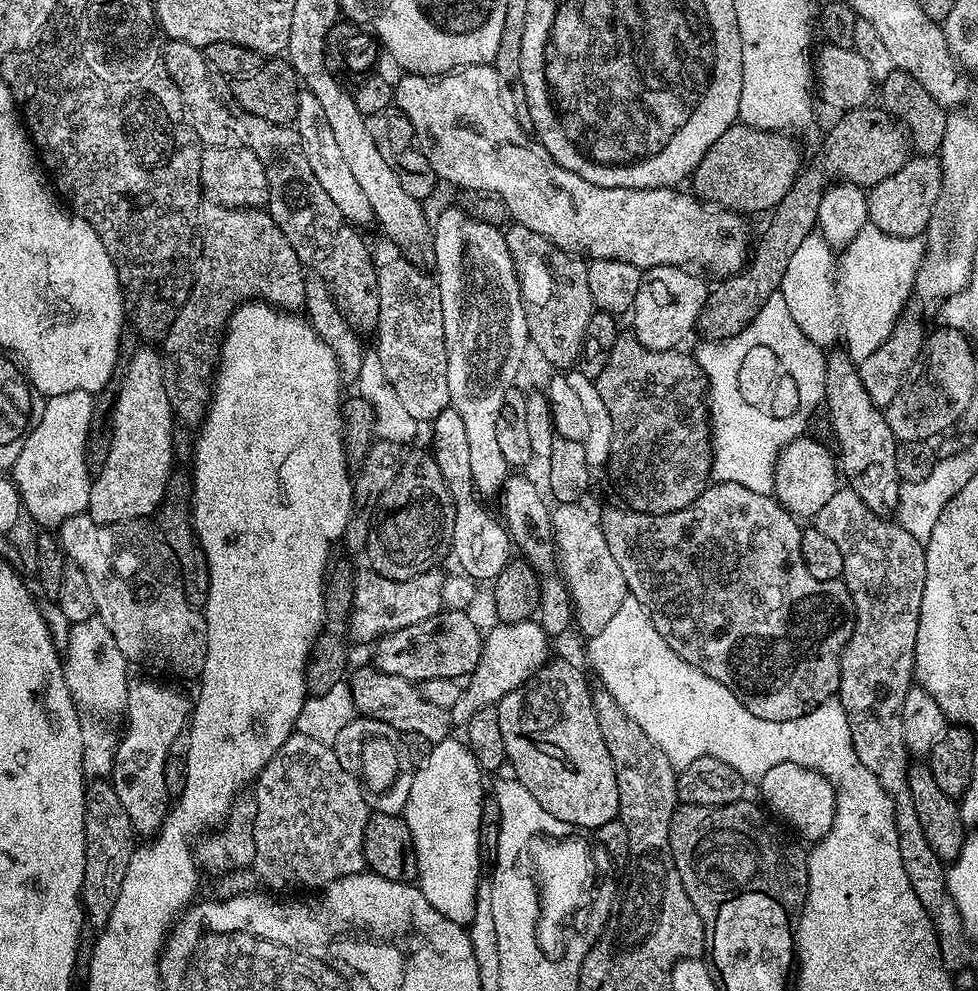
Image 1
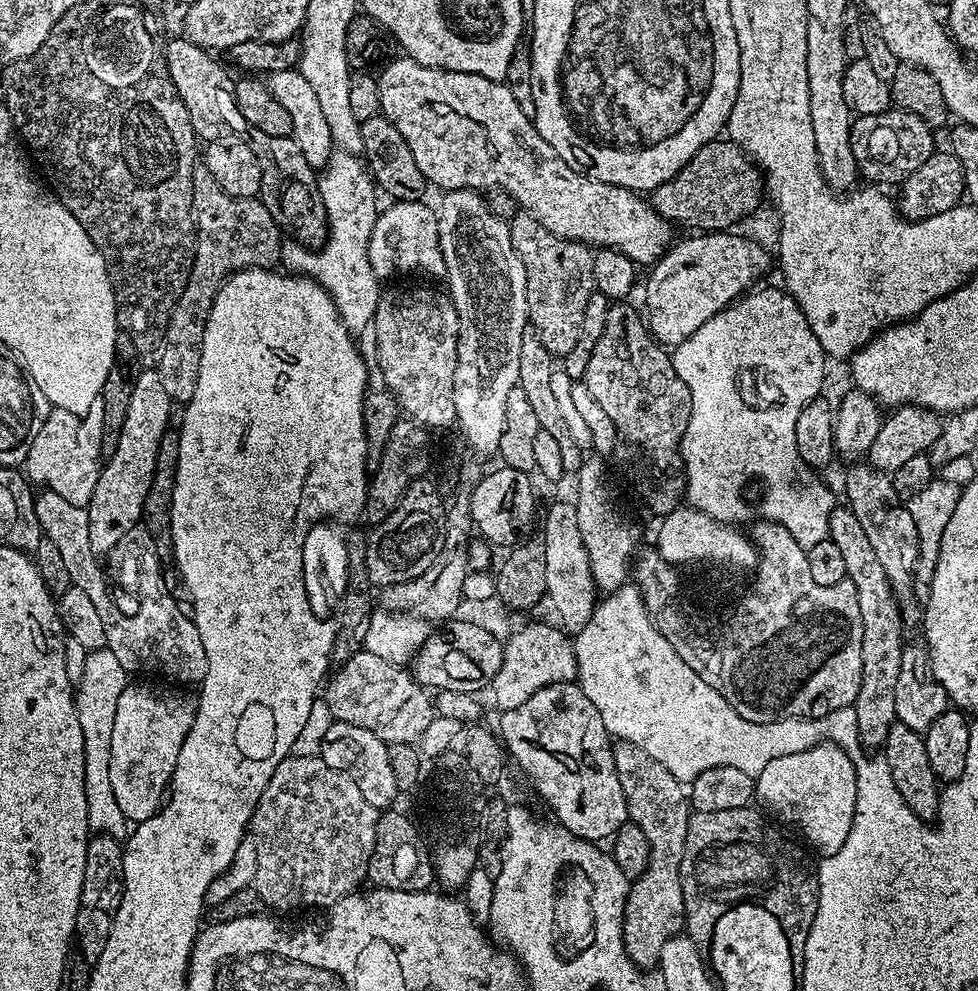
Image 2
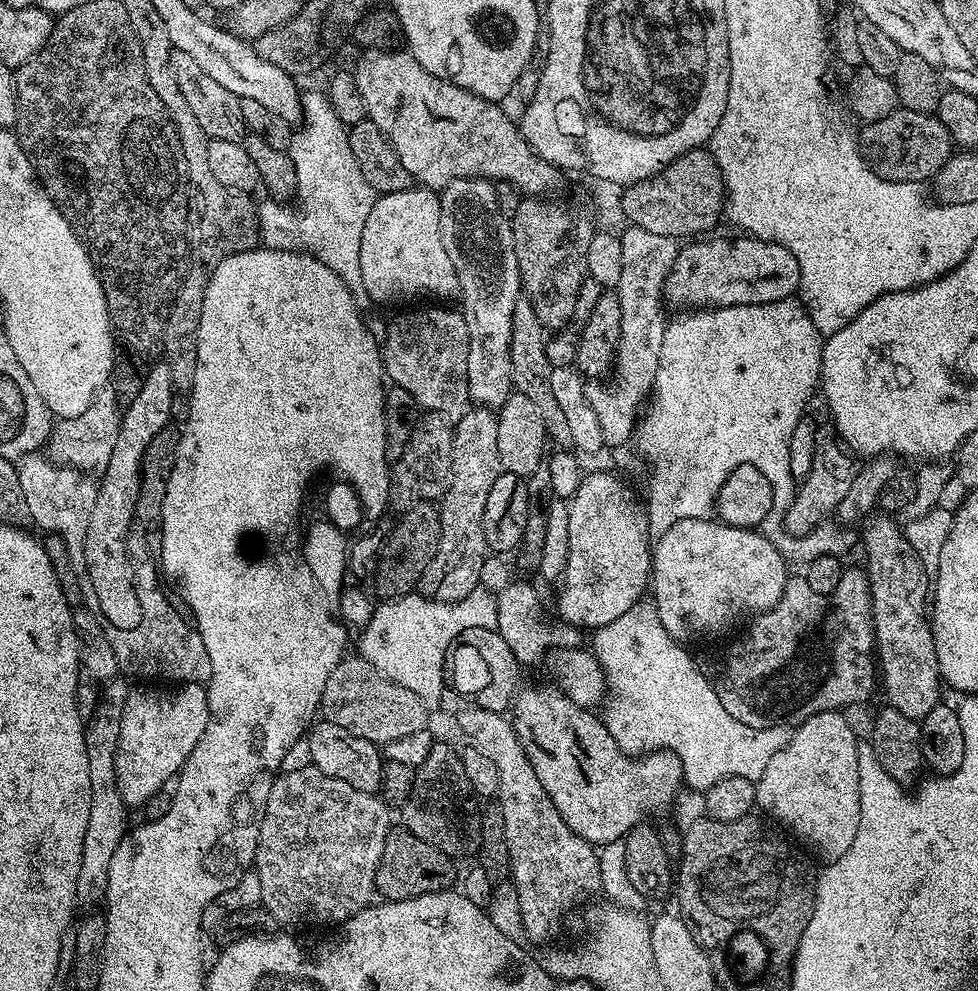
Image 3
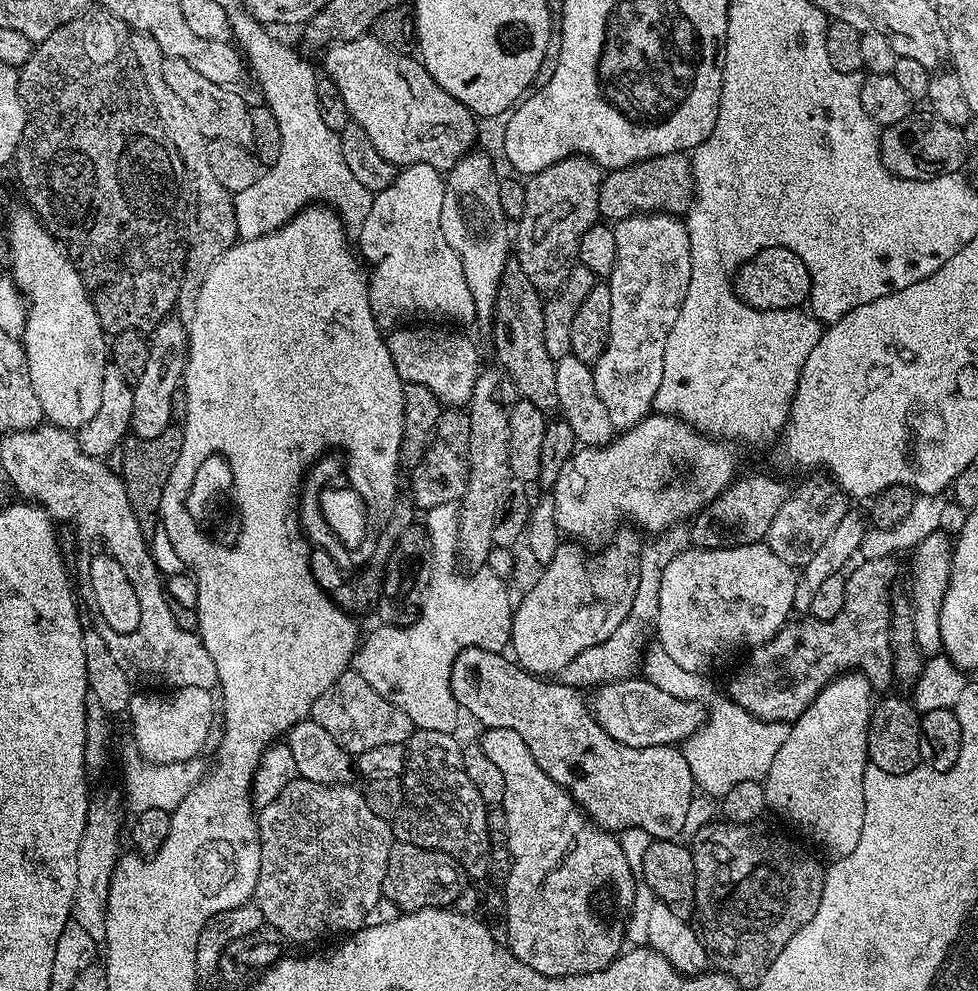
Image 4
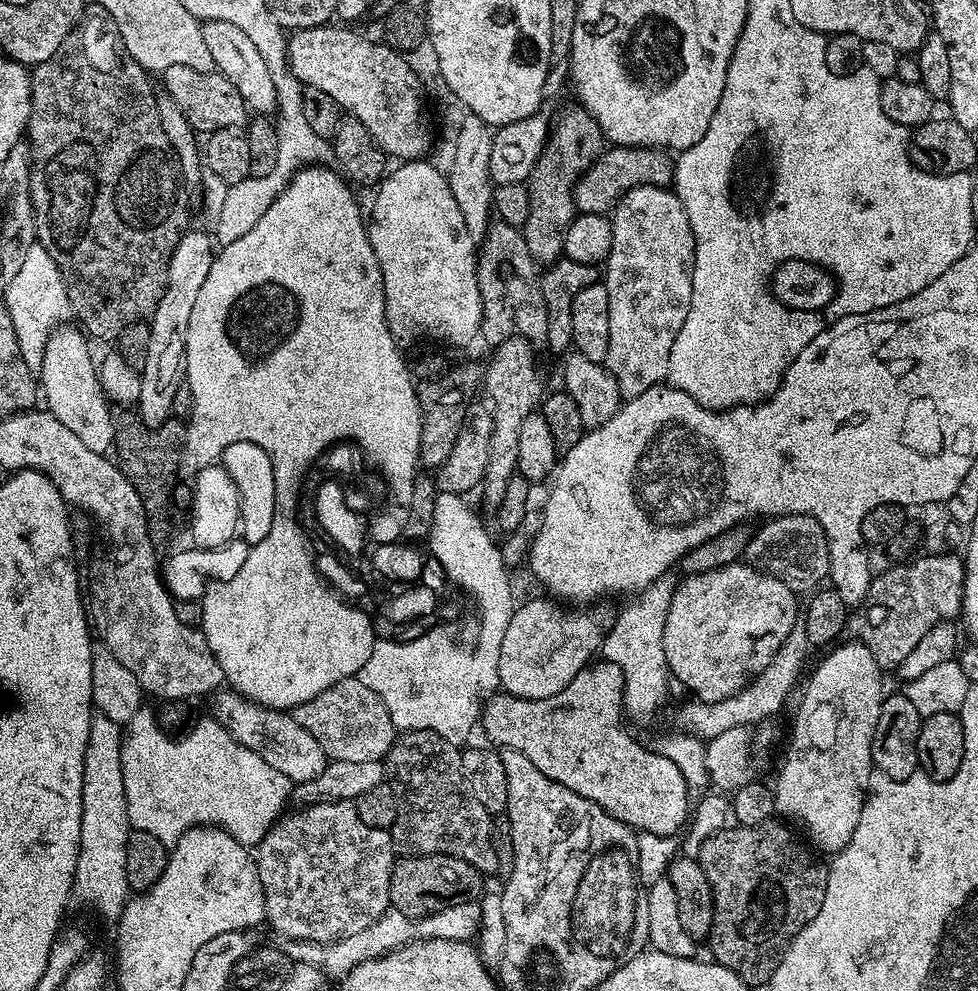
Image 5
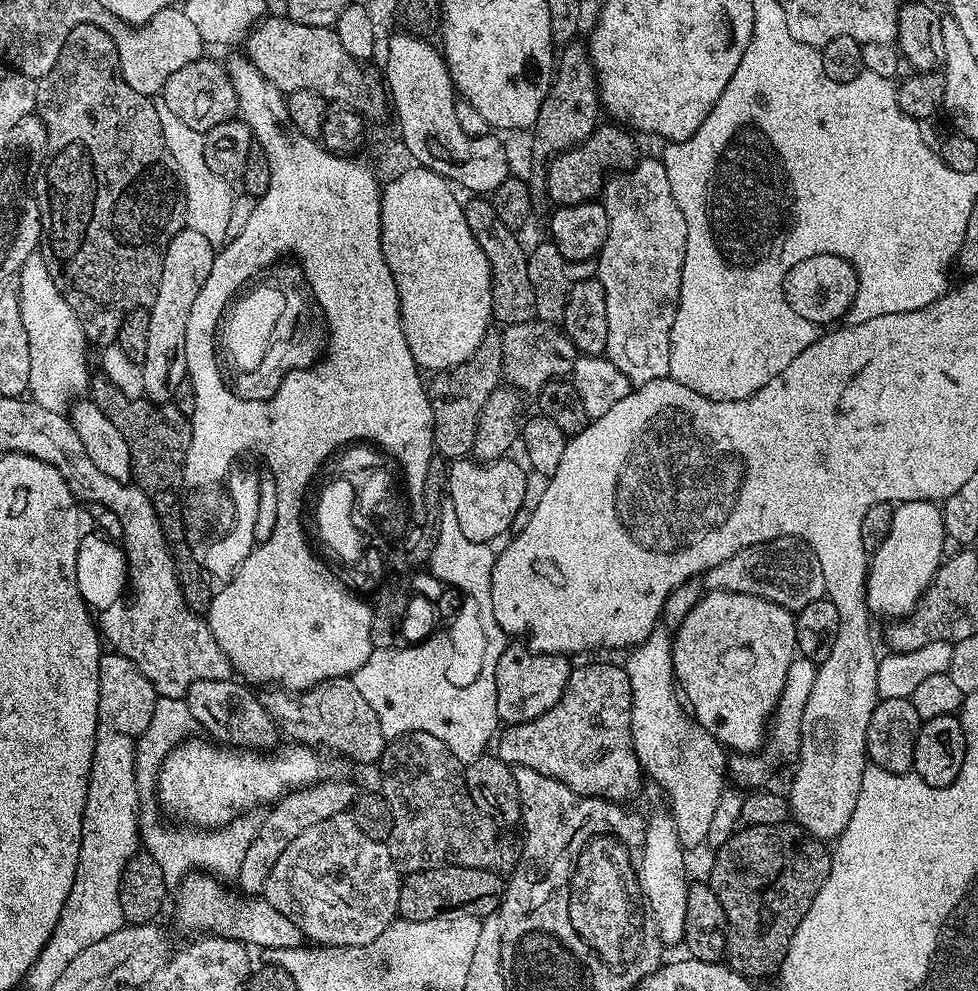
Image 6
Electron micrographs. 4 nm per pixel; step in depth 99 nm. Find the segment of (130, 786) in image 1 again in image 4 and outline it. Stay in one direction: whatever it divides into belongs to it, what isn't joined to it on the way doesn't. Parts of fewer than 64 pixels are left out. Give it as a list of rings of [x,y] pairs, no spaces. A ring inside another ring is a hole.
[[[198,686],[133,691],[126,716],[127,719],[132,719],[132,736],[136,739],[134,748],[152,764],[178,763],[199,757],[199,752],[203,750],[204,743],[212,732],[212,700],[214,704],[213,693],[209,690],[198,690]]]

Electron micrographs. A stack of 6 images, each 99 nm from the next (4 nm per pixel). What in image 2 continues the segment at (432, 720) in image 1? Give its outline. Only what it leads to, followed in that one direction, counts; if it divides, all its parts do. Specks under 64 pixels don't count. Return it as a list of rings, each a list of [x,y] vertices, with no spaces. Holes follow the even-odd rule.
[[[361,650],[327,677],[322,699],[333,721],[362,726],[362,730],[378,734],[385,745],[415,745],[434,717],[433,697],[424,692],[427,691],[417,684],[415,675],[407,667],[391,664],[386,658],[378,658],[378,654]]]

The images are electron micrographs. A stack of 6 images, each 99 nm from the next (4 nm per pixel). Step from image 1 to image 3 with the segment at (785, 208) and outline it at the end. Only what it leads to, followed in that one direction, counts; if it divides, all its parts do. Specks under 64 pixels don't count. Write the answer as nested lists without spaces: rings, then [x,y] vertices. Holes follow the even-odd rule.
[[[899,107],[886,114],[886,118],[865,123],[861,128],[864,129],[858,132],[858,143],[864,160],[882,178],[894,182],[916,184],[924,182],[920,180],[931,181],[954,151],[950,130],[939,116],[930,112]]]

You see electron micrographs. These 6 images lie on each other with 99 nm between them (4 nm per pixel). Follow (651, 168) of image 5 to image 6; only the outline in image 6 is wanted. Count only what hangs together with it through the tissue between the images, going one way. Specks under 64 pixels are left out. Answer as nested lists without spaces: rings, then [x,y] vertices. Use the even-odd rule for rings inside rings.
[[[604,122],[592,131],[590,138],[553,156],[546,164],[548,196],[553,200],[553,205],[574,206],[587,200],[596,200],[613,174],[626,172],[635,166],[638,159],[635,138],[627,127],[616,122]]]

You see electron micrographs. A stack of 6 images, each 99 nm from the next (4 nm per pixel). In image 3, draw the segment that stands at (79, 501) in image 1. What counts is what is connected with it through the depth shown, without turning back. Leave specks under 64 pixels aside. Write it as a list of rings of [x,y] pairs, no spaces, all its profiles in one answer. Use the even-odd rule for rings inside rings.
[[[111,386],[99,388],[88,409],[78,414],[78,418],[60,420],[53,427],[46,445],[51,459],[57,464],[67,464],[70,468],[77,468],[85,474],[103,474],[110,462],[110,454],[114,454],[114,442],[118,442],[121,415],[122,405],[116,401],[115,390]]]

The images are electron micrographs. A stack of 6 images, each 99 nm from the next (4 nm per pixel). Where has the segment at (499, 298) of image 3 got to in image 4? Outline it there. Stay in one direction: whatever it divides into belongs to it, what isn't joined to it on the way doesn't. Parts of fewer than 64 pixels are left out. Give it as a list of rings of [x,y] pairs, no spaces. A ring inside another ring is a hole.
[[[480,151],[467,153],[455,166],[447,169],[442,198],[442,234],[446,234],[446,242],[450,242],[454,254],[458,254],[462,262],[462,274],[466,274],[466,286],[470,286],[470,294],[474,294],[475,323],[488,326],[493,323],[496,315],[498,286],[510,259],[510,222],[502,214],[502,205],[498,203],[501,177],[496,176],[495,170],[492,169],[491,158]]]

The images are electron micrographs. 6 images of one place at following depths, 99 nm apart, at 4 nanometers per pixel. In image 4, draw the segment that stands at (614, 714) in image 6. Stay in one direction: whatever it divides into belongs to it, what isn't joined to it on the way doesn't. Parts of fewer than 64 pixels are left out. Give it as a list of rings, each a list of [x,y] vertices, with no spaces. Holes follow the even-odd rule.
[[[520,667],[514,672],[512,690],[506,688],[500,694],[494,692],[462,692],[456,702],[484,728],[509,728],[530,746],[534,762],[558,786],[572,795],[572,799],[584,809],[588,819],[593,820],[607,832],[619,834],[628,827],[641,827],[652,840],[676,840],[685,825],[686,814],[694,795],[692,771],[694,765],[686,762],[683,751],[676,746],[656,745],[646,749],[634,749],[615,741],[595,720],[589,705],[584,704],[575,687],[553,682],[548,678],[534,678],[532,673]]]

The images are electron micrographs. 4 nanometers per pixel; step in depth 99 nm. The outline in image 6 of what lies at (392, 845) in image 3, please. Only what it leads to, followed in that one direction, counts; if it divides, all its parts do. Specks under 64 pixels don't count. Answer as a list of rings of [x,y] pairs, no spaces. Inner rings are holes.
[[[453,864],[409,872],[400,881],[399,915],[406,920],[425,920],[458,908],[481,918],[491,916],[504,898],[506,884],[500,879],[501,873],[490,868],[463,868]]]

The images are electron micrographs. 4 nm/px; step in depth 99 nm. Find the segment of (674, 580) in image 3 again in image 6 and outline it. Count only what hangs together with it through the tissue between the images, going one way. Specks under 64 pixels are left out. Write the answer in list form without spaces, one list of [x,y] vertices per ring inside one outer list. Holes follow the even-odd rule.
[[[708,590],[703,593],[700,600],[685,616],[679,629],[671,637],[673,670],[675,672],[675,682],[691,715],[706,731],[717,739],[725,749],[733,753],[759,753],[764,747],[764,727],[768,724],[768,719],[773,719],[776,707],[780,702],[780,695],[786,686],[786,674],[790,670],[793,660],[797,659],[798,649],[796,647],[796,618],[788,609],[783,608],[781,604],[775,604],[773,600],[767,600],[764,596],[755,596],[754,594],[742,594],[741,592],[726,592],[723,590]]]

